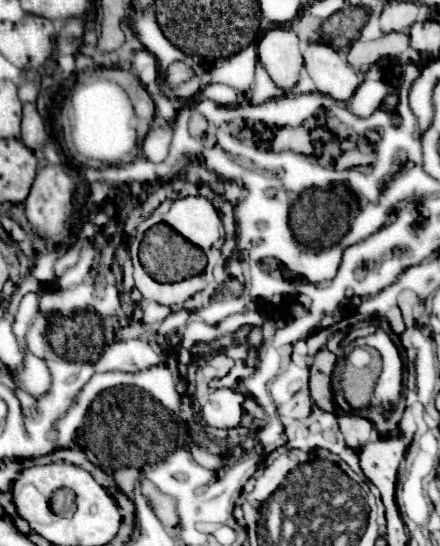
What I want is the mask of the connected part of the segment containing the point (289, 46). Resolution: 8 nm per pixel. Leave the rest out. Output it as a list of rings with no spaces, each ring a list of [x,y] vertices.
[[[276,27],[268,31],[258,43],[260,63],[266,67],[270,79],[284,91],[292,89],[304,65],[300,39],[292,29]]]

